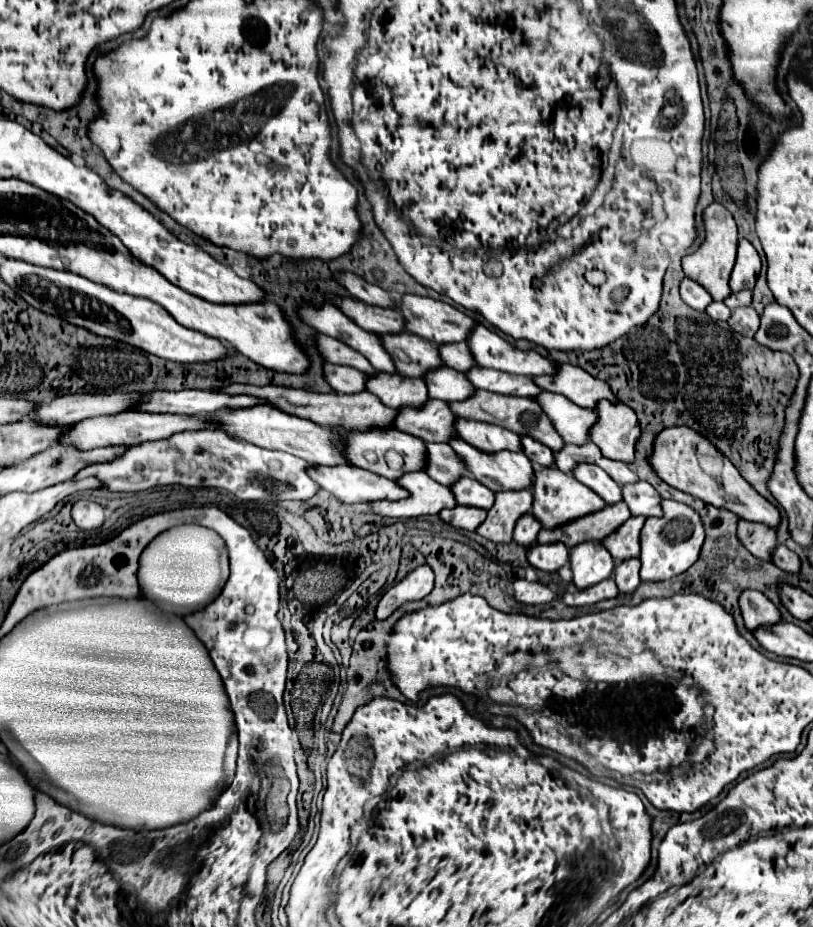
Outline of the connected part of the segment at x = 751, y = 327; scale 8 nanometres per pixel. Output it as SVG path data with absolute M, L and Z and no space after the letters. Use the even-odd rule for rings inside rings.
M735 308L727 322L735 332L743 336L753 336L759 328L759 314L753 308Z

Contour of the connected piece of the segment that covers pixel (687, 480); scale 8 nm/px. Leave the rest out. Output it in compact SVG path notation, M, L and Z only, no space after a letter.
M663 428L663 432L659 432L653 440L653 450L647 456L647 462L663 482L685 494L719 508L727 508L745 520L763 522L773 528L779 524L779 510L759 496L753 486L743 480L743 476L739 476L739 470L727 462L727 458L719 452L719 448L715 448L715 444L711 444L711 440L707 440L707 436L695 432L693 428Z

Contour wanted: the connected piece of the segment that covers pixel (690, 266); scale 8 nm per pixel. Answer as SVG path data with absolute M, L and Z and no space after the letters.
M713 202L705 210L703 222L705 222L705 232L707 232L705 242L699 246L697 252L683 258L683 272L685 276L699 282L711 294L715 302L723 302L731 294L727 282L729 282L729 276L735 264L735 254L737 254L737 224L731 212L721 202Z

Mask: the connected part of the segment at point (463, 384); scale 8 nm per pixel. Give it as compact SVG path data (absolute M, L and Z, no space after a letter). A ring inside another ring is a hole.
M449 366L439 368L439 372L431 372L431 376L423 376L427 380L429 398L439 400L465 400L475 392L475 386L465 378L463 372L455 372Z

